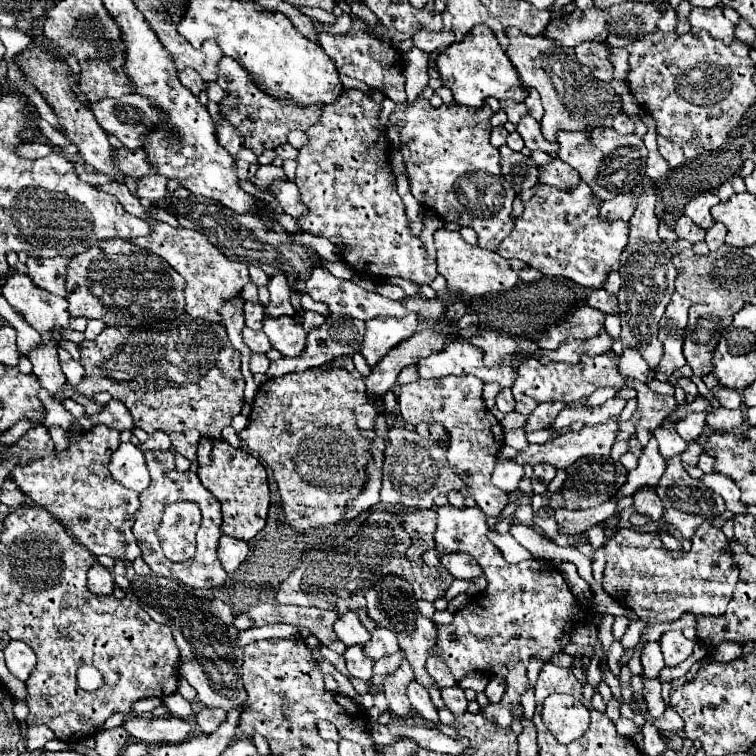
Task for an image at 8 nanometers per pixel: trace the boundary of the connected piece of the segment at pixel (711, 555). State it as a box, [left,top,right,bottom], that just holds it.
[602,523,740,623]

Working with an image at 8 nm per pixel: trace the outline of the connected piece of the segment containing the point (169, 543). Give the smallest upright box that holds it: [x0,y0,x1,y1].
[158,501,202,562]

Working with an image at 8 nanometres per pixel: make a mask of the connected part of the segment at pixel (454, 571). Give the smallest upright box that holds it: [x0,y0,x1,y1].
[440,553,483,579]

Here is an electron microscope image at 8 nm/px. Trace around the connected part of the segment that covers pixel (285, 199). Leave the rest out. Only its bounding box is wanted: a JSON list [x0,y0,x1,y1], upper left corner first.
[268,179,306,217]

